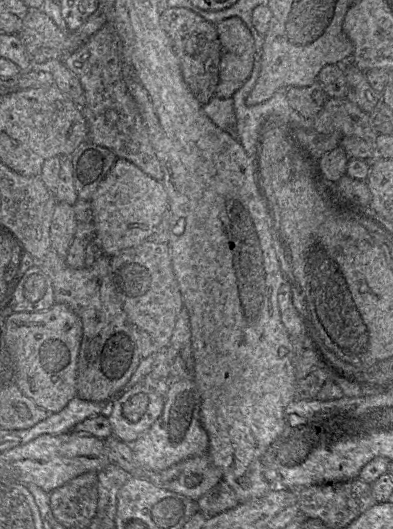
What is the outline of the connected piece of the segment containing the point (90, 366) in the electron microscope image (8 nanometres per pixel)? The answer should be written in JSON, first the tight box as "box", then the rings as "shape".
{"box":[36,249,140,402],"shape":[[[51,249],[42,259],[36,261],[51,279],[55,302],[67,305],[82,321],[82,340],[77,362],[76,396],[93,402],[107,402],[120,392],[138,367],[140,340],[138,328],[129,320],[115,291],[110,269],[110,257],[106,254],[98,258],[91,266],[72,268]]]}

